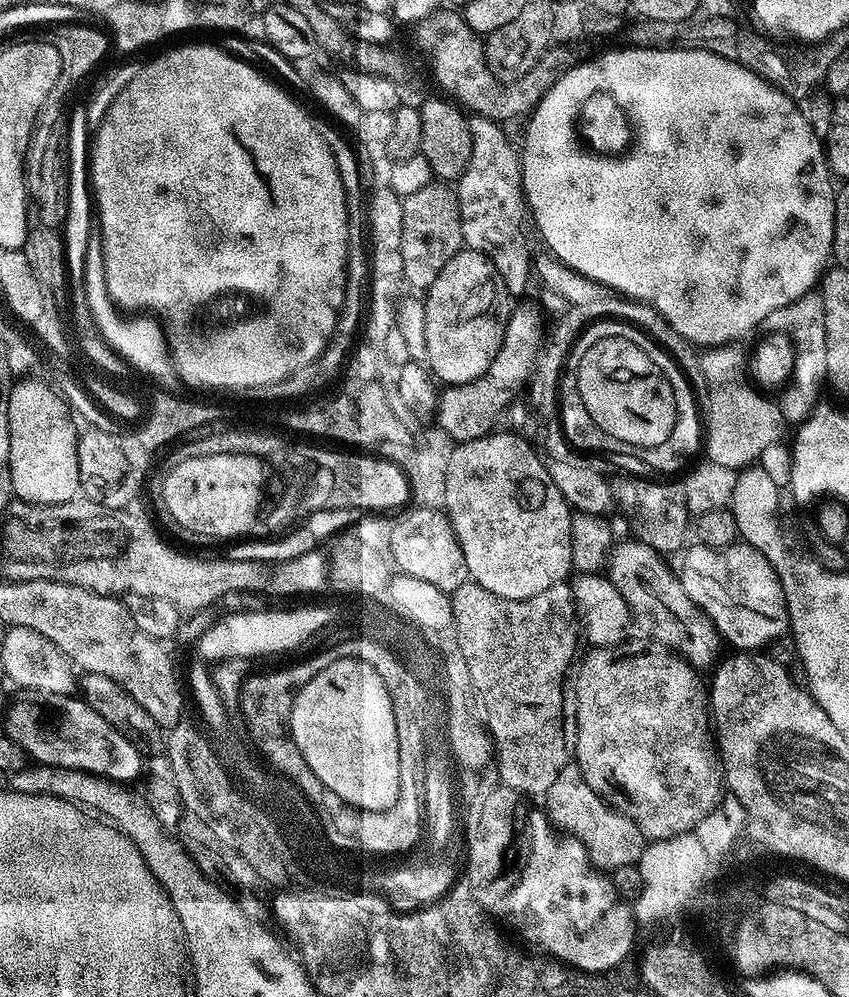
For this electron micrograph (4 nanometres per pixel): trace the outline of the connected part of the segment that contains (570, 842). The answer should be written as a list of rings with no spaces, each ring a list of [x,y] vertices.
[[[533,811],[529,817],[530,831],[530,847],[528,849],[528,861],[522,870],[522,874],[518,878],[518,882],[510,890],[510,894],[506,897],[506,905],[508,904],[508,916],[512,919],[512,924],[529,940],[532,944],[537,944],[541,953],[547,954],[553,960],[561,960],[564,964],[569,964],[571,968],[577,968],[580,972],[594,972],[597,974],[608,974],[611,968],[616,967],[628,954],[630,942],[632,940],[632,920],[634,921],[634,912],[631,907],[628,908],[624,904],[620,904],[620,900],[616,897],[616,888],[607,880],[607,875],[598,871],[591,860],[588,858],[588,852],[576,840],[565,838],[558,834],[557,829],[550,823],[547,815],[543,811]]]

